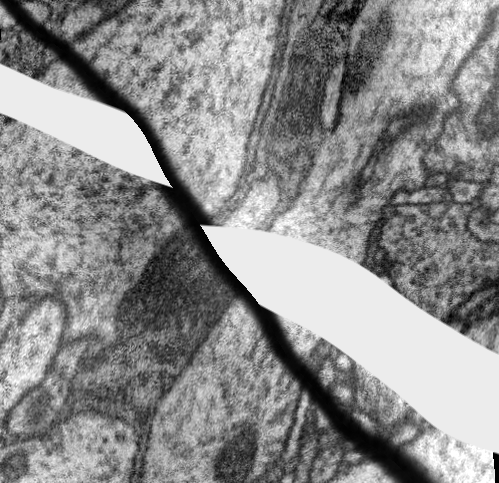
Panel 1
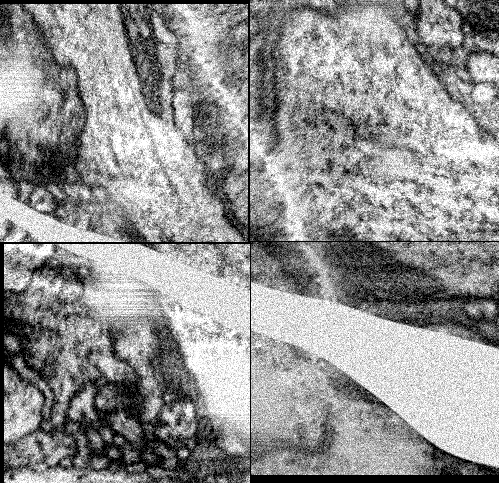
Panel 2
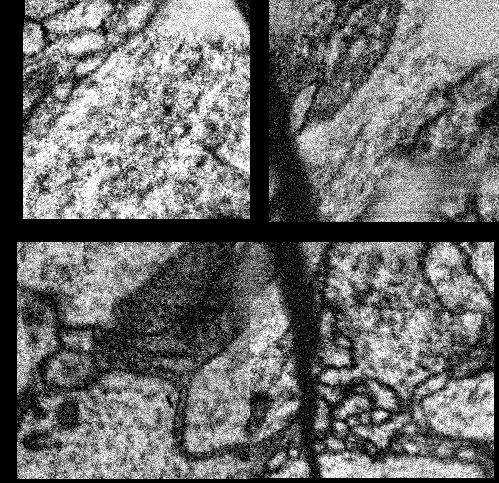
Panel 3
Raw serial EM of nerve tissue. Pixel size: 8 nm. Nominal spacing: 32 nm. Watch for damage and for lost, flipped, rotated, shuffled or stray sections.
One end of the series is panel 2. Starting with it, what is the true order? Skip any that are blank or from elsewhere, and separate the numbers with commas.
2, 3, 1

